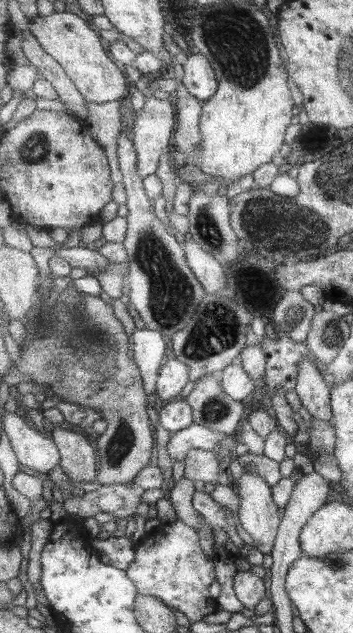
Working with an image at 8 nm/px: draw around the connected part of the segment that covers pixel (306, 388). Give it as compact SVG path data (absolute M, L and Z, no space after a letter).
M302 357L296 393L311 416L322 421L333 420L331 387L320 371L320 367L310 357Z

